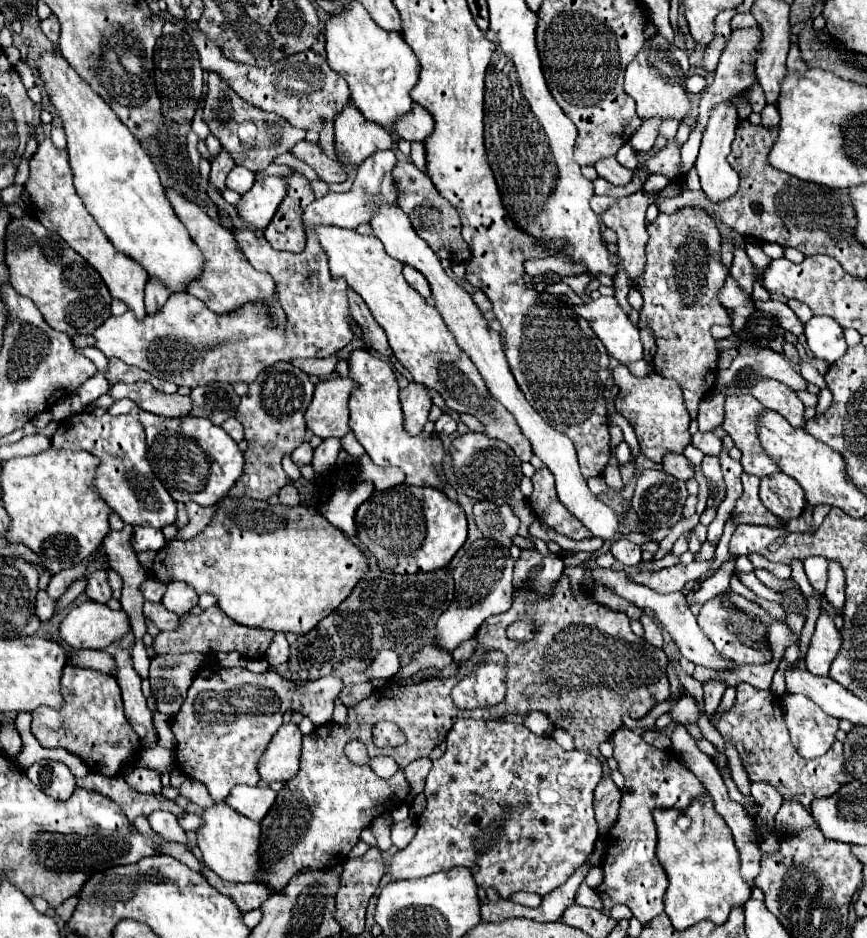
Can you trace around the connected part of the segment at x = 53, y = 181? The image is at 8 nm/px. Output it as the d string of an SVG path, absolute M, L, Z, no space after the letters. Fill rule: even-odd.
M46 139L38 151L30 159L30 177L26 181L26 191L30 195L32 213L34 217L48 229L56 231L78 255L82 255L98 273L102 275L104 283L110 289L110 295L114 299L120 299L136 313L136 317L144 317L144 285L148 281L148 273L140 263L128 259L128 255L122 255L114 249L114 245L108 241L108 237L102 233L94 217L84 207L82 199L76 195L72 185L72 173L68 165L68 153L62 149L56 149L50 139Z

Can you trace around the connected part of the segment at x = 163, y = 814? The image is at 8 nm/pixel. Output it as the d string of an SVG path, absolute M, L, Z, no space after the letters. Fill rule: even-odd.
M158 811L158 813L152 813L152 817L148 817L152 829L168 839L168 841L174 841L174 843L182 843L182 845L188 845L188 837L186 837L186 831L180 827L176 815L168 813L168 811Z

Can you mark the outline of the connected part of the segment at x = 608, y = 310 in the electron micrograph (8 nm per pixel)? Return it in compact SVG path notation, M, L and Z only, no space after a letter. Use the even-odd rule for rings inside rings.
M600 297L574 311L590 323L610 357L624 365L642 359L640 333L614 297Z

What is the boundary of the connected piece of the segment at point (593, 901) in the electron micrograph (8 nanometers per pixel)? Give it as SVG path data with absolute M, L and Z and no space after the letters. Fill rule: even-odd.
M584 881L580 883L580 887L578 887L574 899L576 899L576 903L582 905L582 907L596 907L596 909L602 909L600 897L596 895L594 889L588 889L588 885L584 885Z

